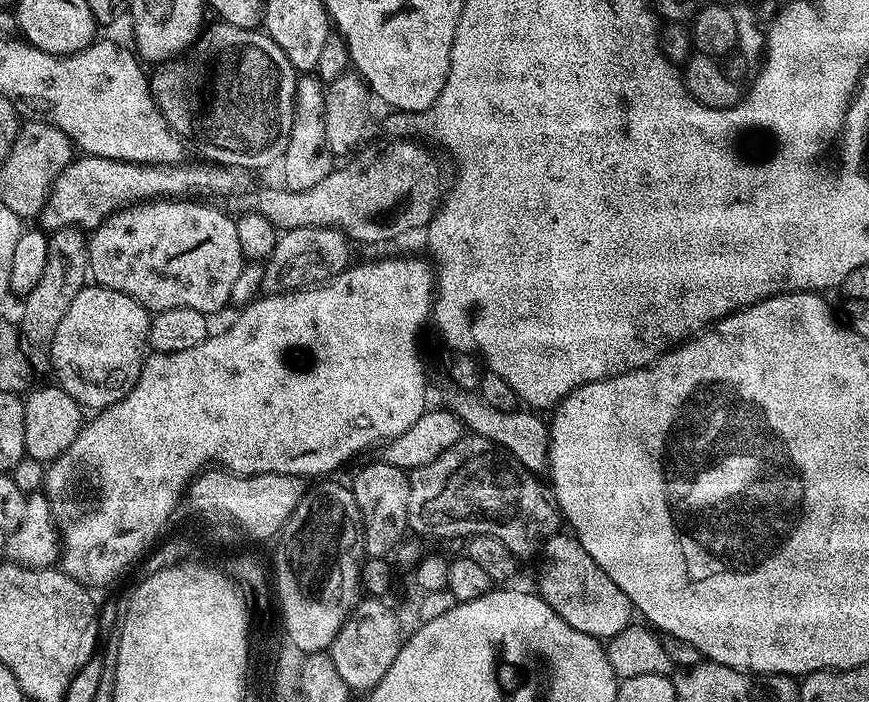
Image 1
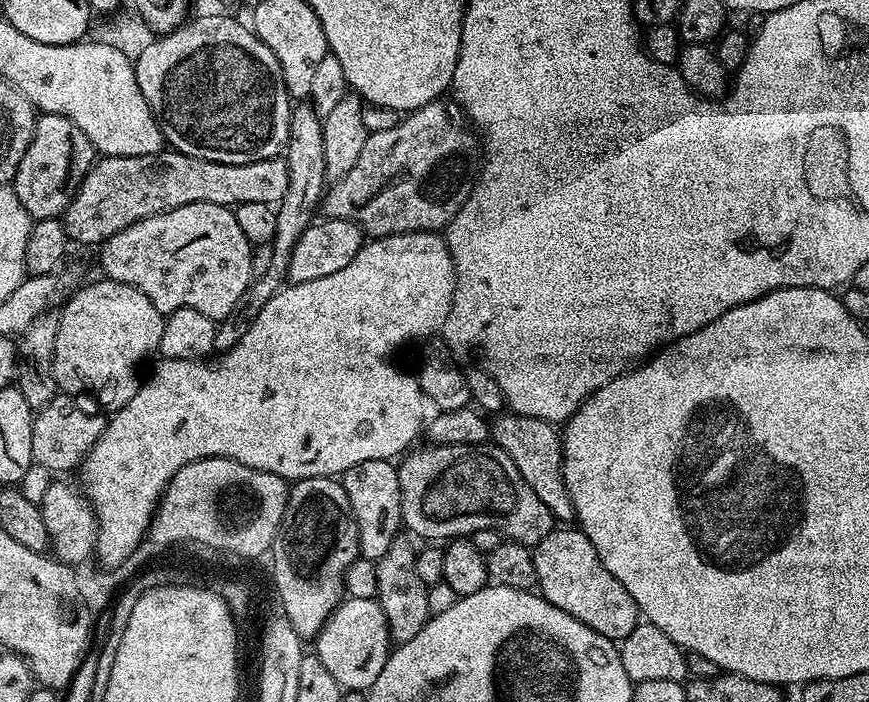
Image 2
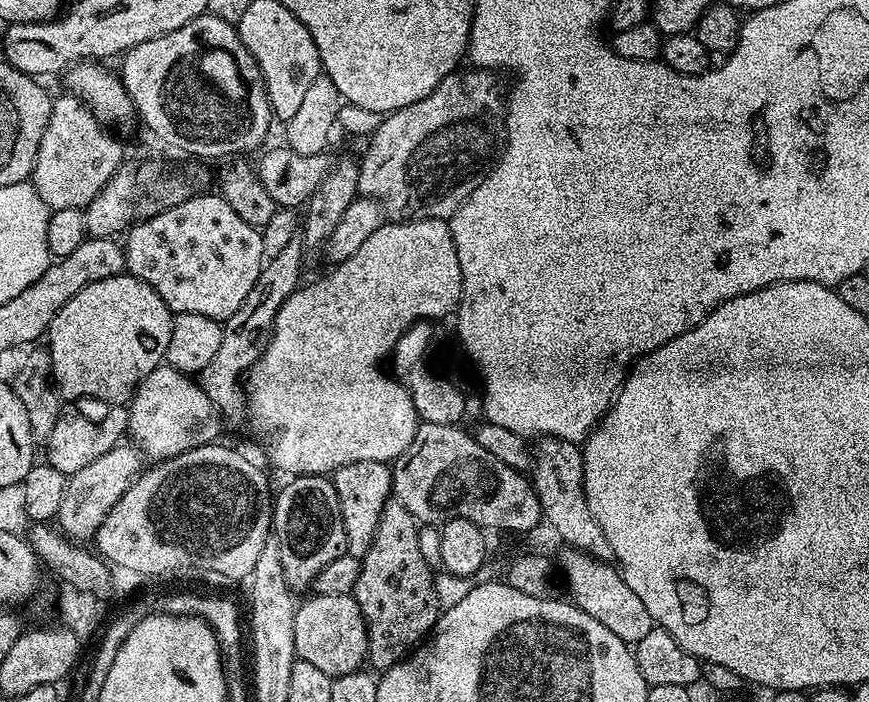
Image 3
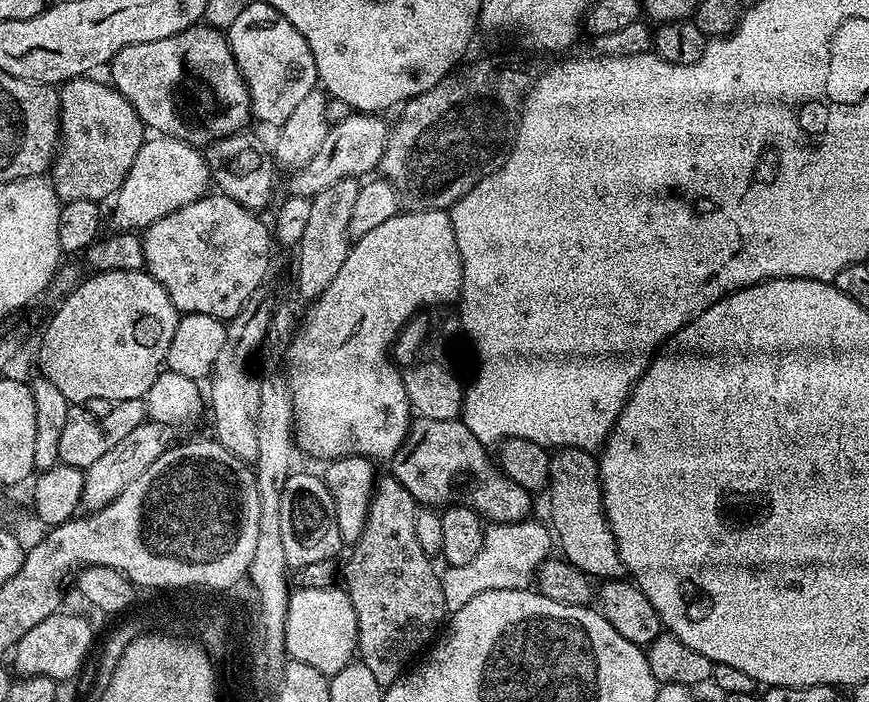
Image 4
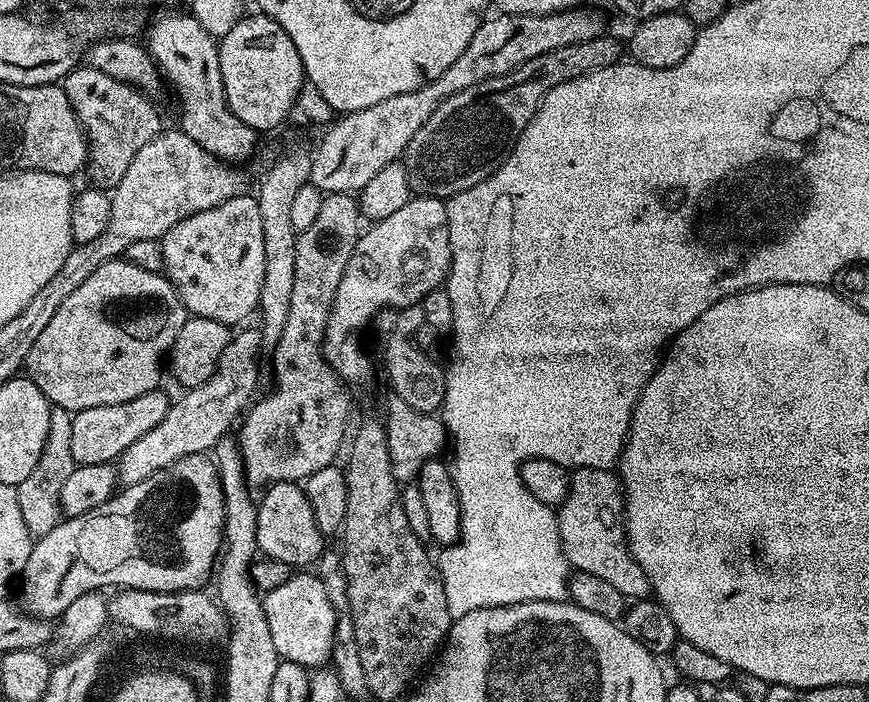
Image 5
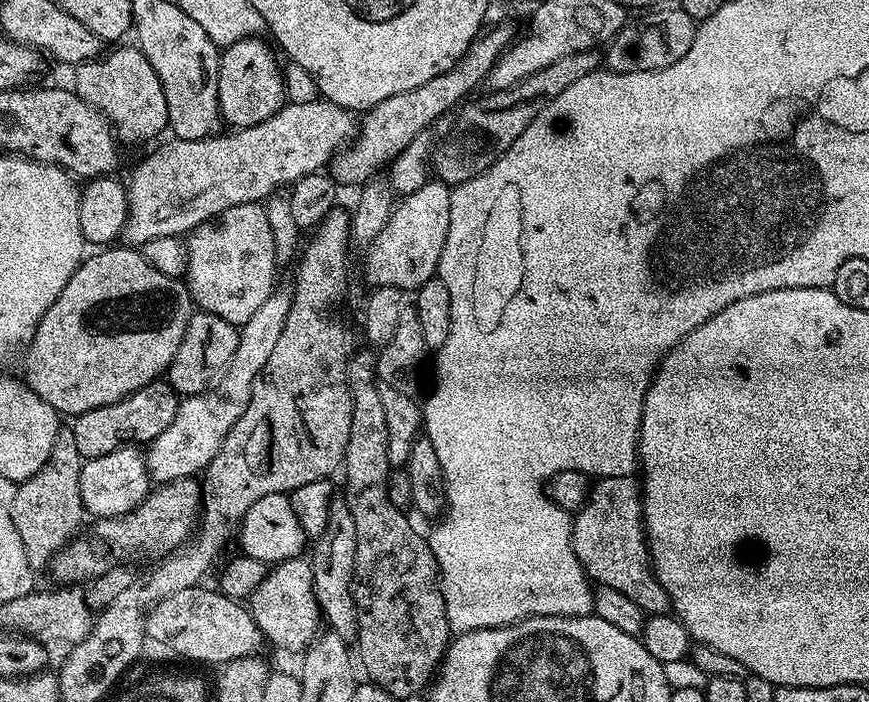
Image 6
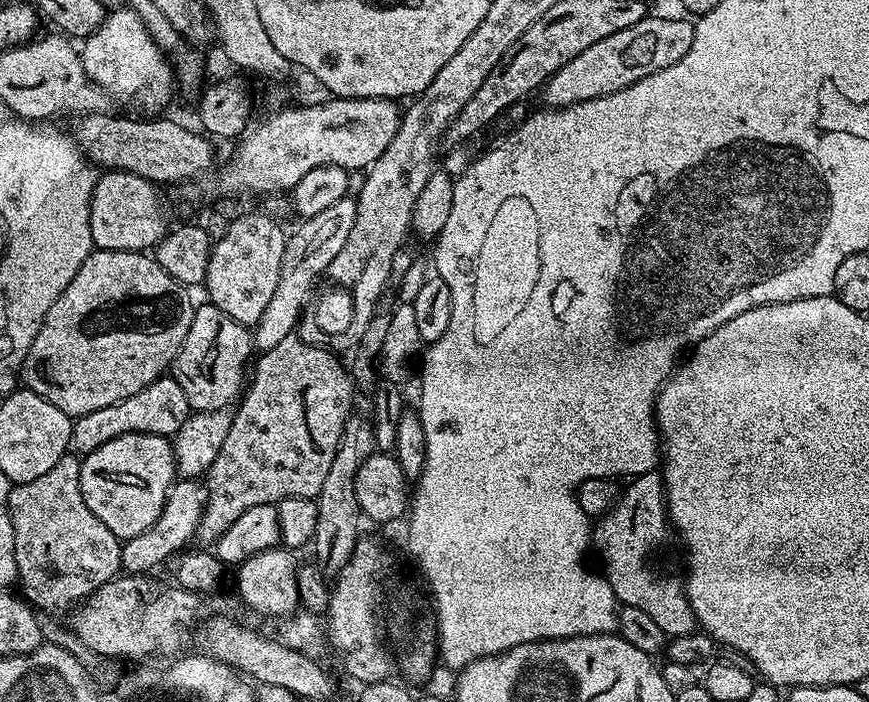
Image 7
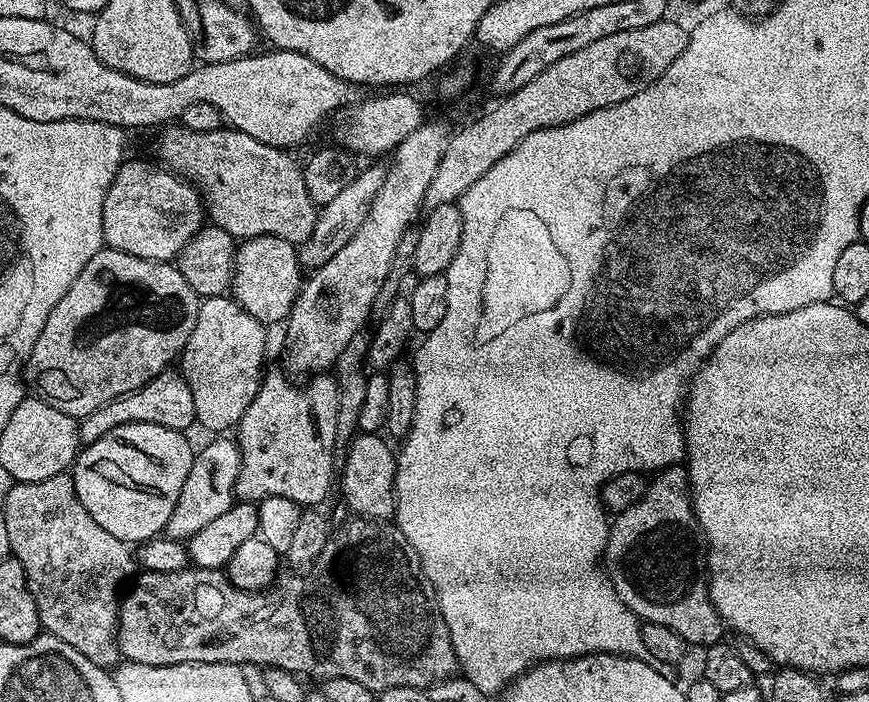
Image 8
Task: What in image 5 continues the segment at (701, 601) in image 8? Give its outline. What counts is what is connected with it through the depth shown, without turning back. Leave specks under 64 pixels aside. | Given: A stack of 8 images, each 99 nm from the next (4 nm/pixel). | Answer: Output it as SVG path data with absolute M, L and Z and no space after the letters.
M577 468L568 481L568 496L556 512L564 557L575 571L594 574L616 587L629 601L645 599L652 587L628 550L624 534L624 489L615 471L606 468Z

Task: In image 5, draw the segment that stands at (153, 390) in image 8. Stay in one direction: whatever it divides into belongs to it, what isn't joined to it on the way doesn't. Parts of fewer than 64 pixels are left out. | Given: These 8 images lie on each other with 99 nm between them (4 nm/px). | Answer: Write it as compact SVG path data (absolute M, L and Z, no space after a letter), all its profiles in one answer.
M164 390L138 394L138 398L130 398L130 402L122 402L118 406L90 406L86 410L75 413L74 435L70 441L70 451L74 453L77 465L112 464L119 460L126 446L134 446L142 434L154 430L162 418L166 418L170 407L170 399Z

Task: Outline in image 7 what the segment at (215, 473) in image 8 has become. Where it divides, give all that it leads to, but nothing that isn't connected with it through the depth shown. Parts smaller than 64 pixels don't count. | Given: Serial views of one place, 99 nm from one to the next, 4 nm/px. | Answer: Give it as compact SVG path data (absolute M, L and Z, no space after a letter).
M180 478L173 483L168 492L168 500L164 503L162 514L158 514L158 522L150 526L142 534L123 541L120 546L120 566L128 574L148 574L160 563L171 561L172 557L185 551L195 537L204 508L208 504L208 489L199 479Z

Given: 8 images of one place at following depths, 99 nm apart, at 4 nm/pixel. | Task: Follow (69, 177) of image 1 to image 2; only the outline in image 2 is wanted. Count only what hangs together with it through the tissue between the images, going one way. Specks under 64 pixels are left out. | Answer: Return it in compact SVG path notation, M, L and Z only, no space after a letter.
M161 150L145 156L106 156L97 159L92 169L80 182L72 201L63 214L64 229L69 241L80 244L103 245L118 230L124 230L142 218L162 214L166 210L178 210L178 206L190 206L198 202L235 206L246 202L258 202L276 206L288 192L288 161L284 158L259 160L245 164L223 164L210 162L206 158L194 158L175 150Z

